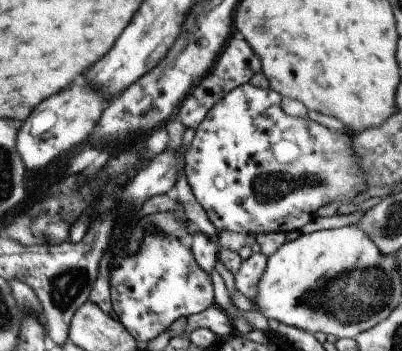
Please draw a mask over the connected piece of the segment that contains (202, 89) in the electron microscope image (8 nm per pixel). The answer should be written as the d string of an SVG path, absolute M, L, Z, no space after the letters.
M239 34L232 36L222 55L217 59L211 73L201 80L199 85L193 87L191 93L187 95L187 99L183 101L178 113L179 119L183 121L186 128L192 128L197 131L199 125L203 123L205 117L211 112L211 109L217 105L217 101L223 101L225 95L229 95L233 89L246 85L256 72L260 72L259 59L249 49L246 39Z

